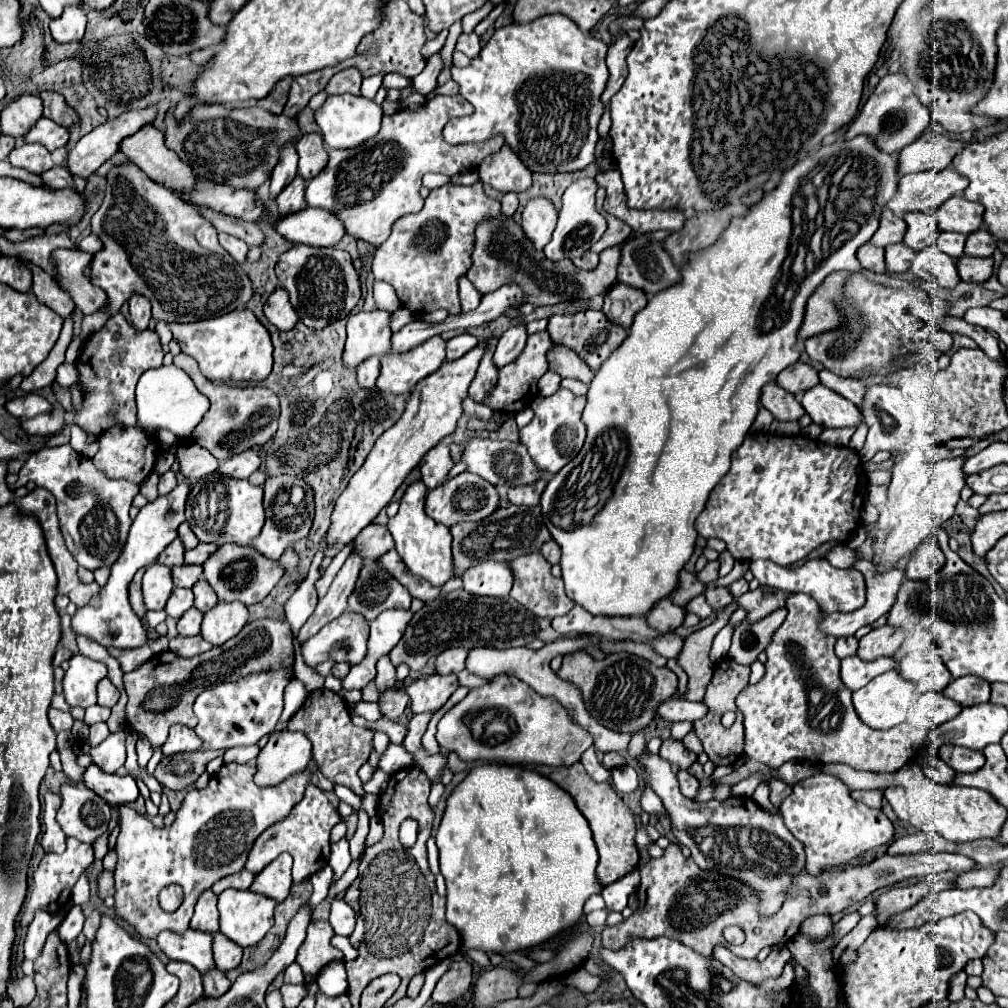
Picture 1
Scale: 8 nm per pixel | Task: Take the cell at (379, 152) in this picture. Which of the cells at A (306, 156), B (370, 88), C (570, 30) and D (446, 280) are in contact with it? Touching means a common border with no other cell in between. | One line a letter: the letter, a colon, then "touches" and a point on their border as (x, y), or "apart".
A: touches (322, 169)
B: apart
C: touches (463, 116)
D: touches (395, 221)

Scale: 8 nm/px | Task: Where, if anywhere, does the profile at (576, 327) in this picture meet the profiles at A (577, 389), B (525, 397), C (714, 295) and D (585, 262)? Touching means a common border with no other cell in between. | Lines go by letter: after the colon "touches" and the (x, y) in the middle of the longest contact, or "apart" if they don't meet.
A: apart
B: touches (549, 336)
C: touches (613, 352)
D: apart

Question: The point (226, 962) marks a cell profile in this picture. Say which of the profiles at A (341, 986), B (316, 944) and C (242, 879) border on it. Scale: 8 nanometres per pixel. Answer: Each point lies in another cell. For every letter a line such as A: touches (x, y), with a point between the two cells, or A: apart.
A: apart
B: apart
C: apart

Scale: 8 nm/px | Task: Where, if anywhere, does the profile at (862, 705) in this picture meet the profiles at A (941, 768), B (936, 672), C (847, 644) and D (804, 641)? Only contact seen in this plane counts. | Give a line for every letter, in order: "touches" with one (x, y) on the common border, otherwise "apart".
A: apart
B: touches (903, 677)
C: apart
D: touches (863, 721)

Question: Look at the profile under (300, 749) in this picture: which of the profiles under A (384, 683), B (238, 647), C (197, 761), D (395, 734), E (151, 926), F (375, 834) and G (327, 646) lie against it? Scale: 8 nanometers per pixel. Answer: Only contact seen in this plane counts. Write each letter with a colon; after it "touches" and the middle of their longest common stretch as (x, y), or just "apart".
A: apart
B: apart
C: apart
D: apart
E: touches (276, 783)
F: apart
G: apart

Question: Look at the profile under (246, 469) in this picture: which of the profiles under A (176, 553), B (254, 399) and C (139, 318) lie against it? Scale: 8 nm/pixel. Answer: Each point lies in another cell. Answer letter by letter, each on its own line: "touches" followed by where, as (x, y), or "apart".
A: apart
B: touches (235, 453)
C: apart

